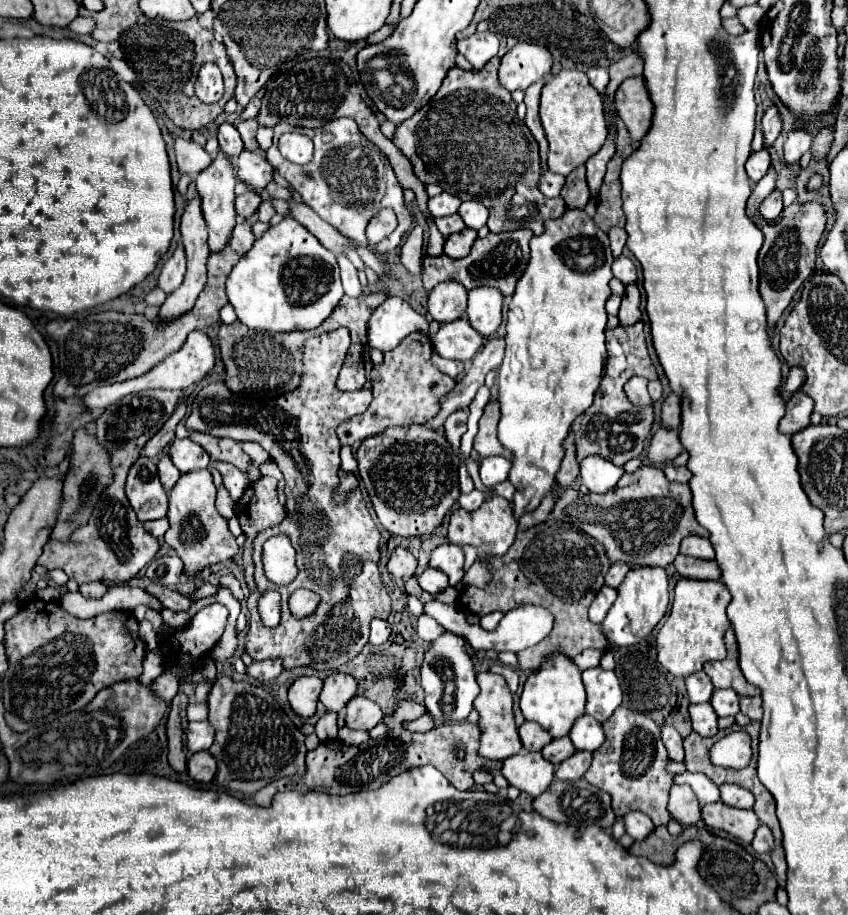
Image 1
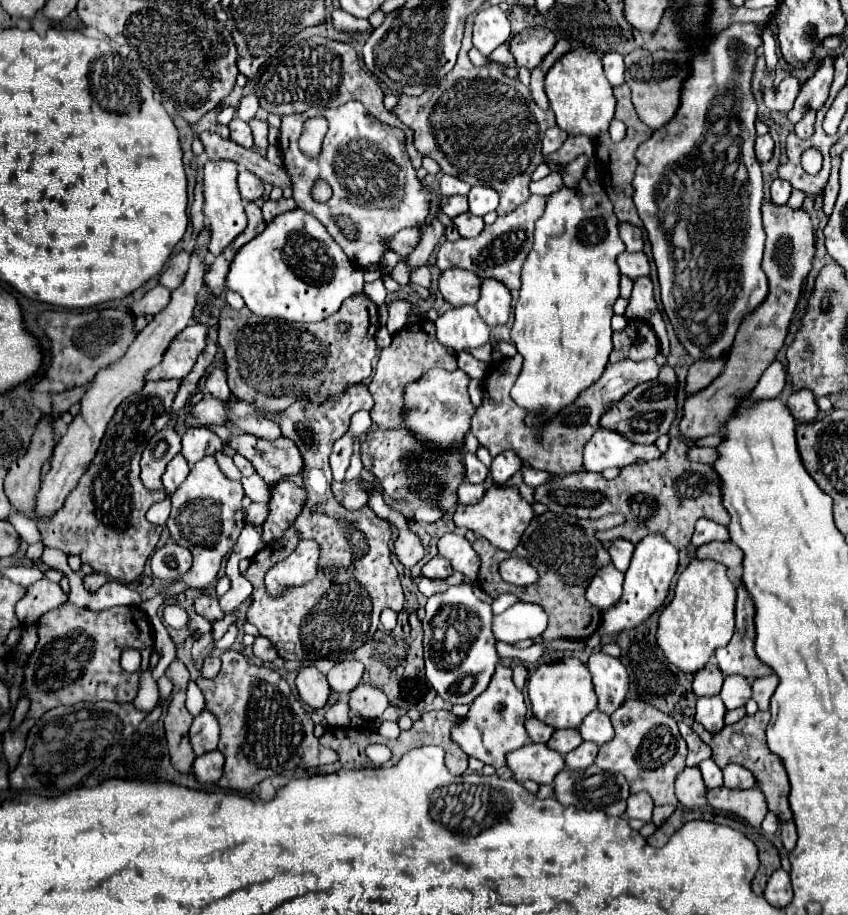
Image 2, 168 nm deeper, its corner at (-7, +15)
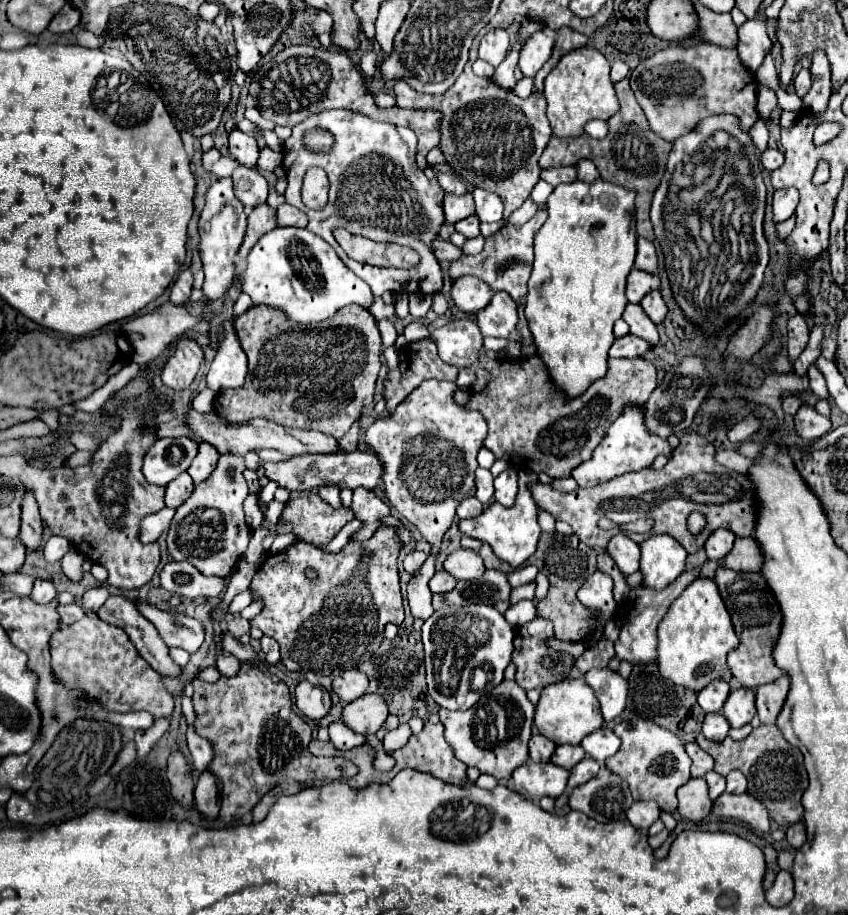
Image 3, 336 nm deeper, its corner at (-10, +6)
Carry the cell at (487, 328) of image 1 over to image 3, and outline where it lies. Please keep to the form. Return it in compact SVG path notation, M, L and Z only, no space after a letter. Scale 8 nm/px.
M496 292L492 302L476 316L482 336L510 338L518 324L518 304L504 292Z

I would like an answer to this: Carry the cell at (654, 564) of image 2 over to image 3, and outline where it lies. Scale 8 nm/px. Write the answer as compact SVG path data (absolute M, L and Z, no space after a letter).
M656 534L644 540L640 548L640 570L644 574L644 584L648 588L662 590L668 586L668 582L674 582L676 576L684 572L688 552L672 536Z

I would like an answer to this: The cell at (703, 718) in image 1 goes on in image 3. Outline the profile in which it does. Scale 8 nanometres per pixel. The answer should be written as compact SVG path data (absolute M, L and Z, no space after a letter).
M716 712L716 714L706 714L704 718L704 724L702 724L702 734L712 740L712 742L722 742L726 736L728 736L728 730L730 730L730 724L728 720Z

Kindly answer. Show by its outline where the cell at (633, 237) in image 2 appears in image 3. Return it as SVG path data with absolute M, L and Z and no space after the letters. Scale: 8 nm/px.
M638 238L638 254L636 254L636 264L634 264L636 270L644 270L644 272L650 272L650 274L658 274L658 254L656 254L656 248L652 242L644 240L644 238Z

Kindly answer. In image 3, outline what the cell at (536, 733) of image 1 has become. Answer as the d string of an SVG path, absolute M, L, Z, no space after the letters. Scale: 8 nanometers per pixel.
M532 736L530 738L530 760L532 762L550 762L550 756L554 754L556 744L550 742L544 736Z

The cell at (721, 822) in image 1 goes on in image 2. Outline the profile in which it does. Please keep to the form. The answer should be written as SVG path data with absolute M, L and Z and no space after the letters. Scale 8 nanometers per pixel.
M717 787L707 793L707 801L713 809L717 811L727 811L735 813L737 817L745 819L749 825L755 829L761 827L761 821L767 813L767 803L761 793L761 789L727 789L727 787Z

